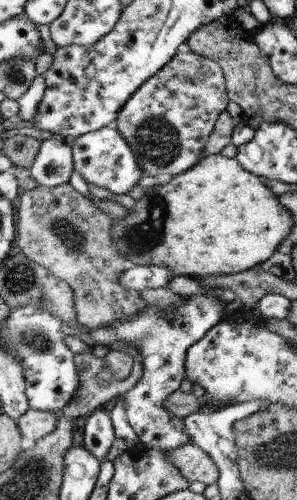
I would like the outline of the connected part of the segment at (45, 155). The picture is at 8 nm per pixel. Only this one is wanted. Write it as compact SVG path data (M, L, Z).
M42 141L29 168L38 185L58 187L68 183L74 170L73 149L66 141Z

